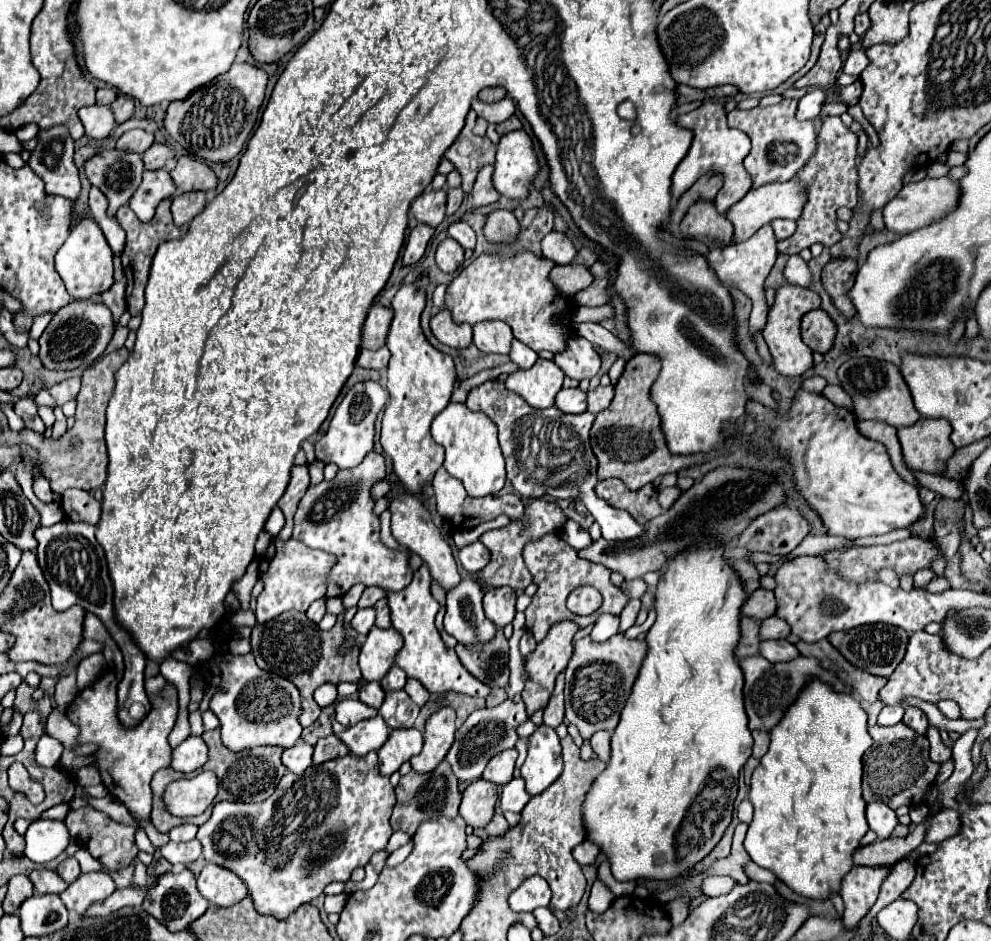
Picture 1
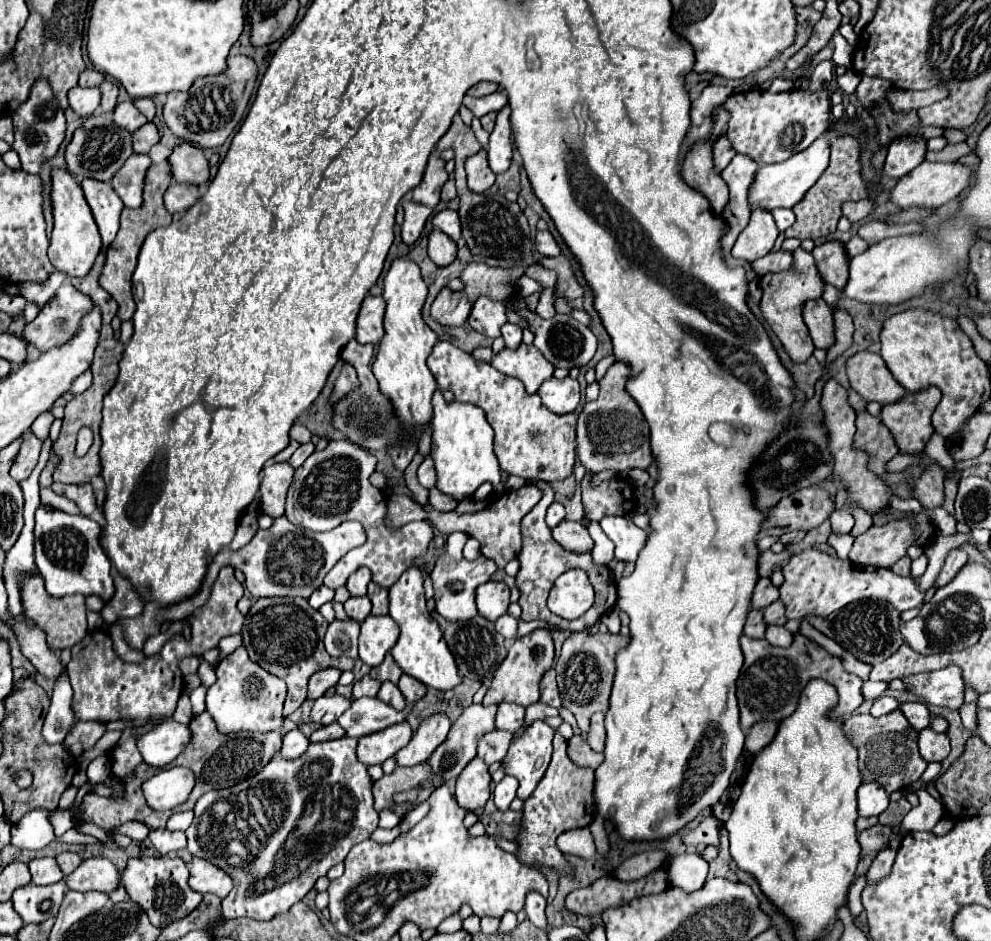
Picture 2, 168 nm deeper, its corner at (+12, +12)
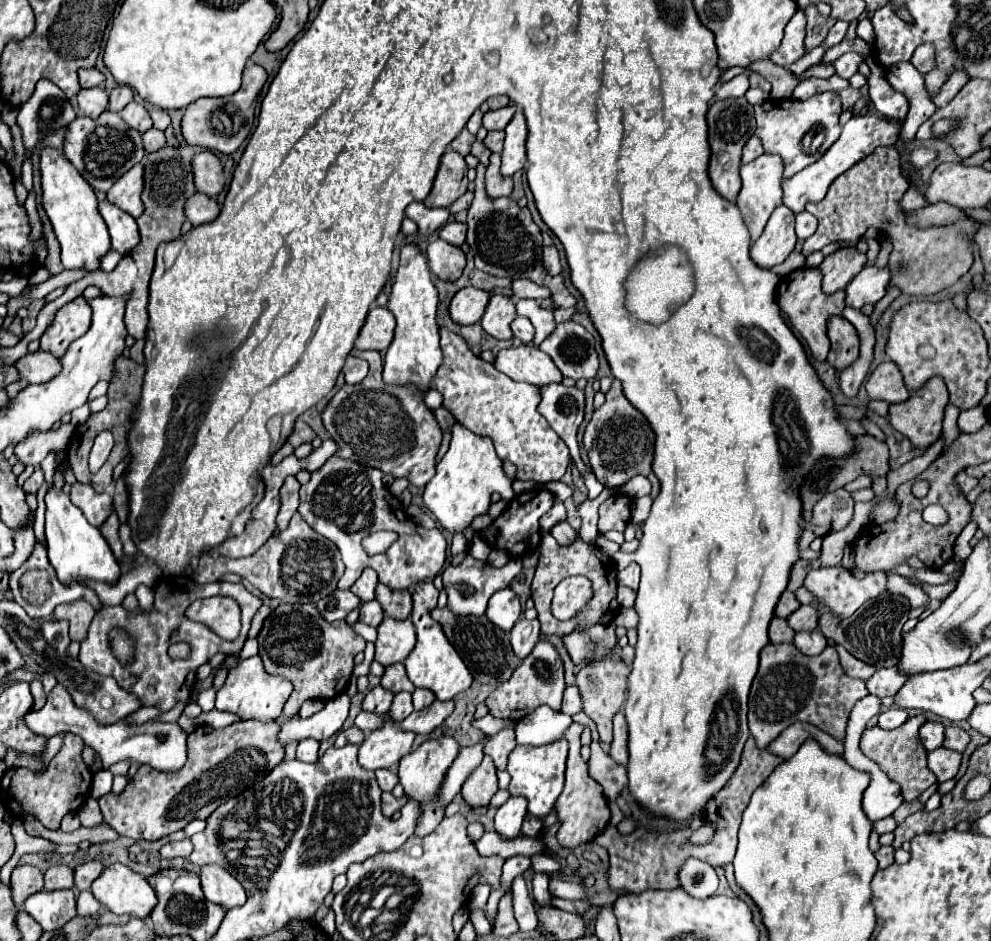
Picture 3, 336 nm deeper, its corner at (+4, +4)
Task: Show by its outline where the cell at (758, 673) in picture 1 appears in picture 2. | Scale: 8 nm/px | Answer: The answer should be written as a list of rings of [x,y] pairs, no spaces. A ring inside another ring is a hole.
[[[802,634],[794,636],[794,642],[788,648],[770,646],[766,640],[752,640],[742,636],[740,648],[744,654],[744,666],[738,676],[738,702],[740,702],[740,726],[746,732],[754,722],[772,720],[780,722],[790,716],[798,704],[798,696],[810,678],[824,678],[838,690],[838,706],[832,712],[832,718],[852,714],[862,702],[862,680],[854,674],[848,674],[842,662],[836,656],[830,656],[824,648],[810,642]]]

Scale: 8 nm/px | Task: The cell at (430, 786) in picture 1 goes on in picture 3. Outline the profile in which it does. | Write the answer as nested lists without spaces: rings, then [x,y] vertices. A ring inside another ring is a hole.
[[[384,792],[382,794],[382,814],[386,816],[386,818],[390,818],[394,812],[398,812],[402,806],[406,804],[406,798],[394,798],[392,796],[392,792]]]

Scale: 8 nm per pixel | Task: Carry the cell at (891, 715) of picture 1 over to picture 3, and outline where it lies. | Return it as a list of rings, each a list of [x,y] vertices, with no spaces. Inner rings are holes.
[[[888,708],[886,712],[878,714],[878,726],[882,728],[898,728],[908,720],[908,712],[902,708]]]

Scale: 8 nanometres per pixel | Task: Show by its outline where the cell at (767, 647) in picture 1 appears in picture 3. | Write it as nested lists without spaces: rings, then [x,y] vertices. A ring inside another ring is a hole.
[[[814,630],[814,632],[798,632],[796,638],[794,638],[794,644],[802,654],[816,656],[828,646],[828,640],[826,640],[824,634]]]

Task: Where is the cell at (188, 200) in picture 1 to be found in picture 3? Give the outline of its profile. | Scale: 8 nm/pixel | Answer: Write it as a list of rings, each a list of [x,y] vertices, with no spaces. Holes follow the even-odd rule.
[[[196,192],[192,198],[188,198],[186,202],[186,218],[194,224],[194,226],[200,226],[200,224],[206,224],[206,222],[212,222],[216,220],[220,214],[220,206],[214,198],[206,196],[206,194],[200,194]]]

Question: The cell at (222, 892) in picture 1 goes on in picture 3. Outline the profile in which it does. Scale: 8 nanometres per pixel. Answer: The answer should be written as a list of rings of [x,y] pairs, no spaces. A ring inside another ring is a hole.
[[[210,864],[200,870],[202,890],[208,902],[220,904],[226,910],[242,906],[246,902],[246,890],[242,884],[222,866]]]

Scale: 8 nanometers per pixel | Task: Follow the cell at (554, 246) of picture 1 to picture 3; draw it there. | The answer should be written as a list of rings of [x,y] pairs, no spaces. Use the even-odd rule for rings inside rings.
[[[554,246],[544,248],[544,252],[542,252],[542,262],[544,262],[544,268],[546,268],[548,274],[556,276],[556,274],[562,272],[562,268],[560,268],[560,258],[558,258],[558,250],[556,250]]]

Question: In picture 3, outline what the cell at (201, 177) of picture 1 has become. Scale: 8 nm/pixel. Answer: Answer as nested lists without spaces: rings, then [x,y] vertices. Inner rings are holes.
[[[206,150],[206,152],[196,154],[192,164],[194,164],[196,190],[216,198],[224,190],[224,184],[226,184],[224,170],[222,170],[222,164],[220,164],[218,156],[214,152]]]

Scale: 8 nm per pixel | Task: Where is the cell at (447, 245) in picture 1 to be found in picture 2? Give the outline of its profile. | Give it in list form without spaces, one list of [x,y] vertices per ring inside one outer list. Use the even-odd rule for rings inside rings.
[[[434,228],[430,232],[428,256],[436,266],[448,266],[456,258],[456,242],[450,240],[442,230]]]

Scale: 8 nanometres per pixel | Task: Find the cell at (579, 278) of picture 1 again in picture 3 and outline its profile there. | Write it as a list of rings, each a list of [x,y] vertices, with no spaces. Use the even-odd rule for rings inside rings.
[[[512,280],[512,296],[518,298],[534,298],[534,300],[542,300],[550,296],[550,290],[546,290],[544,286],[536,286],[530,280]]]

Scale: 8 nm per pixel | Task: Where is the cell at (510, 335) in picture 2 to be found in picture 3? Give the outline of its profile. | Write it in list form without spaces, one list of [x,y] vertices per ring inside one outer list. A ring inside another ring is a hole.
[[[516,316],[514,322],[512,322],[512,332],[514,332],[514,338],[518,338],[520,342],[524,344],[530,344],[532,338],[534,338],[534,326],[528,318],[524,316]]]

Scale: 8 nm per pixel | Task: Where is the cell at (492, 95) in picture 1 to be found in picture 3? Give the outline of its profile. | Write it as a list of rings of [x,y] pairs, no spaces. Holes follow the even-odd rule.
[[[494,96],[494,98],[488,98],[488,100],[480,106],[480,110],[482,110],[482,112],[490,112],[490,110],[504,108],[504,106],[508,106],[508,104],[510,104],[510,98],[506,98],[506,96]]]

